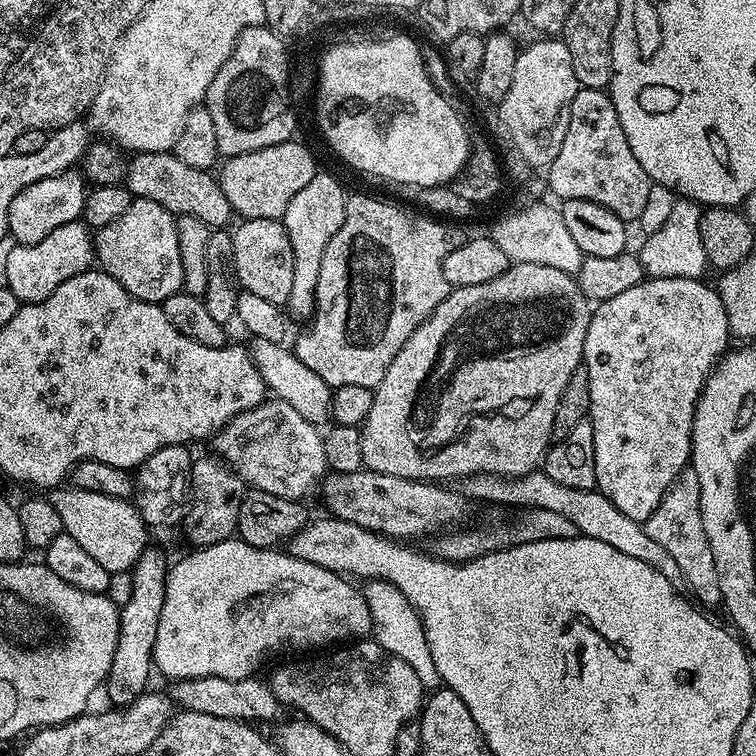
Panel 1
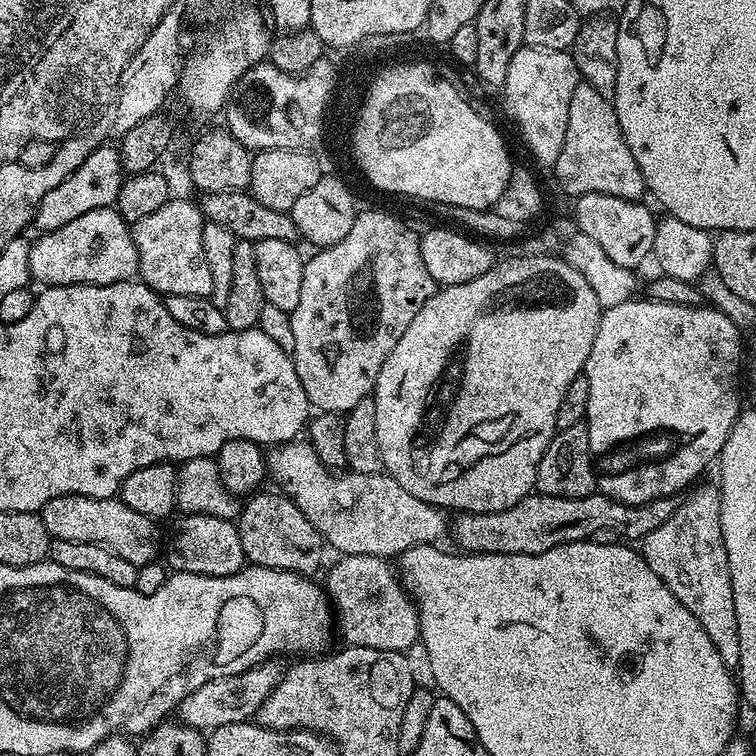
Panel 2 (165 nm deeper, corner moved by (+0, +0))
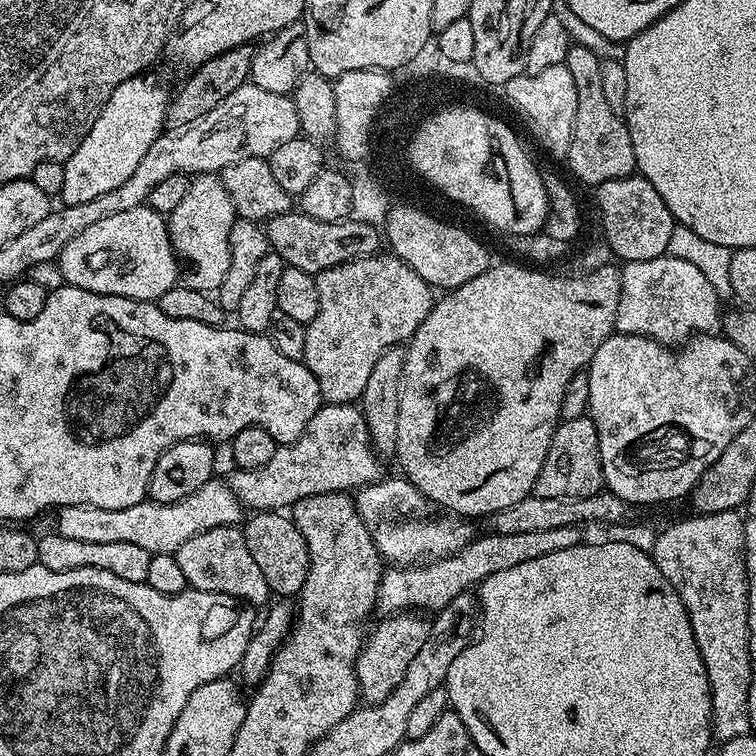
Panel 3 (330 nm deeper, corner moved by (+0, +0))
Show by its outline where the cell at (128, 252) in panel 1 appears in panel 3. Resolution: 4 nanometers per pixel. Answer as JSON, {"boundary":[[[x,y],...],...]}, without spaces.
{"boundary":[[[211,172],[199,173],[189,183],[185,197],[173,212],[167,213],[168,233],[172,249],[176,251],[177,257],[185,265],[192,267],[192,273],[186,277],[188,287],[198,290],[199,292],[215,293],[222,286],[226,279],[226,270],[230,266],[230,228],[234,226],[237,220],[236,207],[230,200],[230,194],[226,192],[226,186],[220,181],[219,175]]]}

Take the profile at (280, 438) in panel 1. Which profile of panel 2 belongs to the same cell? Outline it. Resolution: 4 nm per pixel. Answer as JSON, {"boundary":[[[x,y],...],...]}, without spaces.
{"boundary":[[[297,438],[286,444],[269,447],[266,452],[266,472],[271,479],[273,476],[280,483],[279,491],[289,496],[298,506],[298,510],[302,510],[302,514],[306,514],[306,518],[314,522],[325,545],[329,549],[337,548],[337,553],[346,556],[398,558],[414,546],[436,544],[444,535],[449,535],[450,516],[447,511],[422,502],[422,498],[414,498],[410,490],[402,490],[402,486],[398,486],[398,482],[394,482],[390,475],[380,472],[358,474],[351,470],[337,474],[322,463],[307,439]]]}

